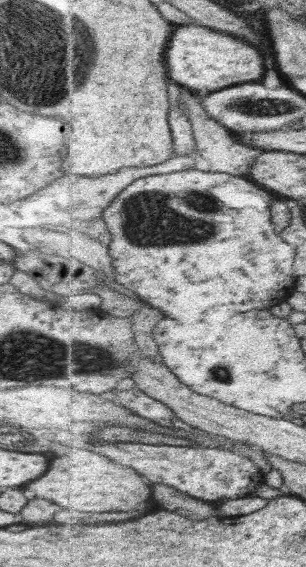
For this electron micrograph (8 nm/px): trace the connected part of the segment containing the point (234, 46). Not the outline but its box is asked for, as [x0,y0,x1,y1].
[165,24,268,96]

